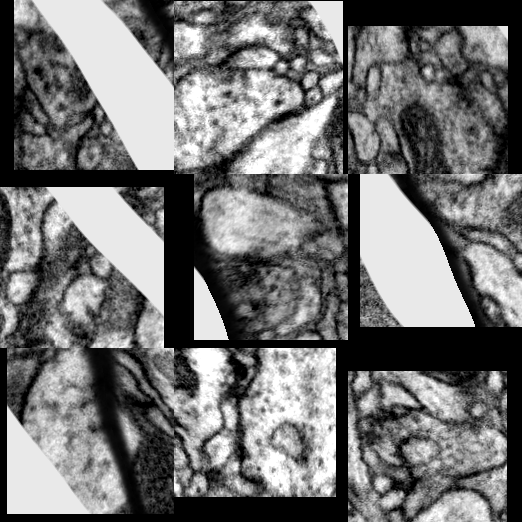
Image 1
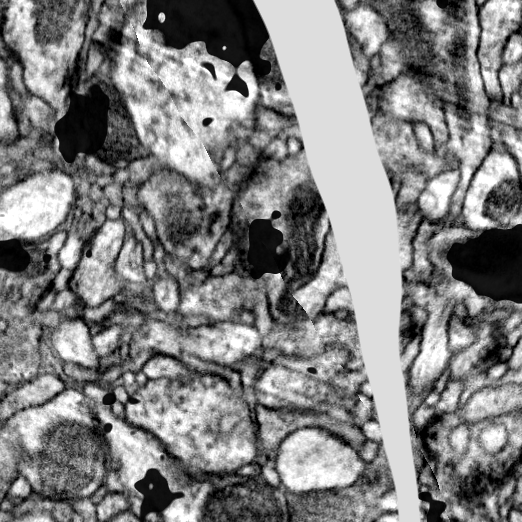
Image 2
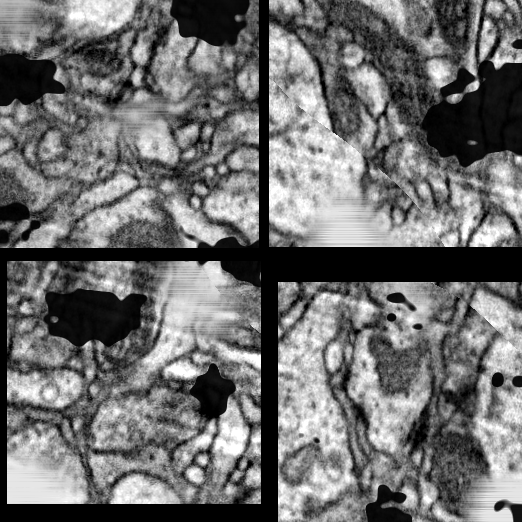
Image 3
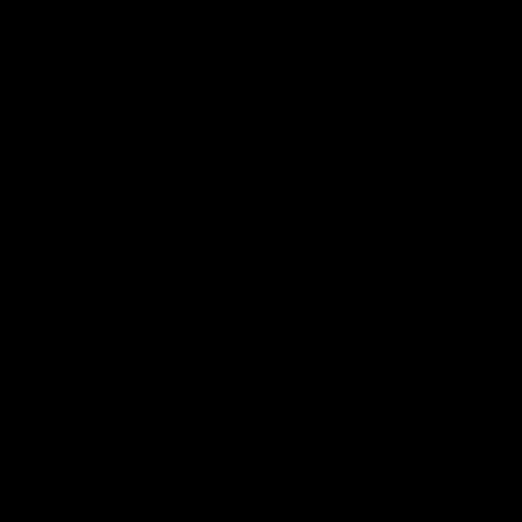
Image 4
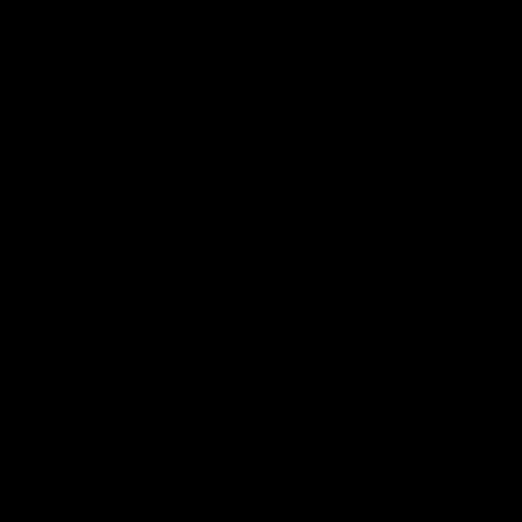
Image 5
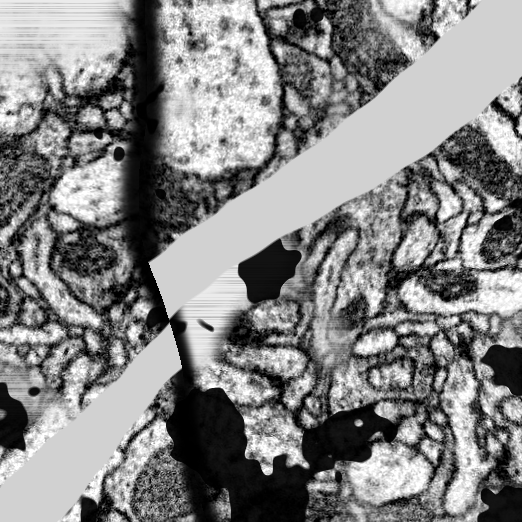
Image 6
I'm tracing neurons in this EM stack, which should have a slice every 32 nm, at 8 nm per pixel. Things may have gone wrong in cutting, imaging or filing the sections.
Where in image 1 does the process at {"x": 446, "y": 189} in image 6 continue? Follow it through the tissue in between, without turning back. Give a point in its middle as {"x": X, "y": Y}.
{"x": 448, "y": 136}

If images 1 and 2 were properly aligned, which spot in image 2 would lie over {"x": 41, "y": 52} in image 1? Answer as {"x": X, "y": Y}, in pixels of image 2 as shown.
{"x": 213, "y": 196}

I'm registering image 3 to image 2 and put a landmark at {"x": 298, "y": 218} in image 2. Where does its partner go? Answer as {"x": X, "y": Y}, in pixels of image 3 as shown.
{"x": 137, "y": 288}

